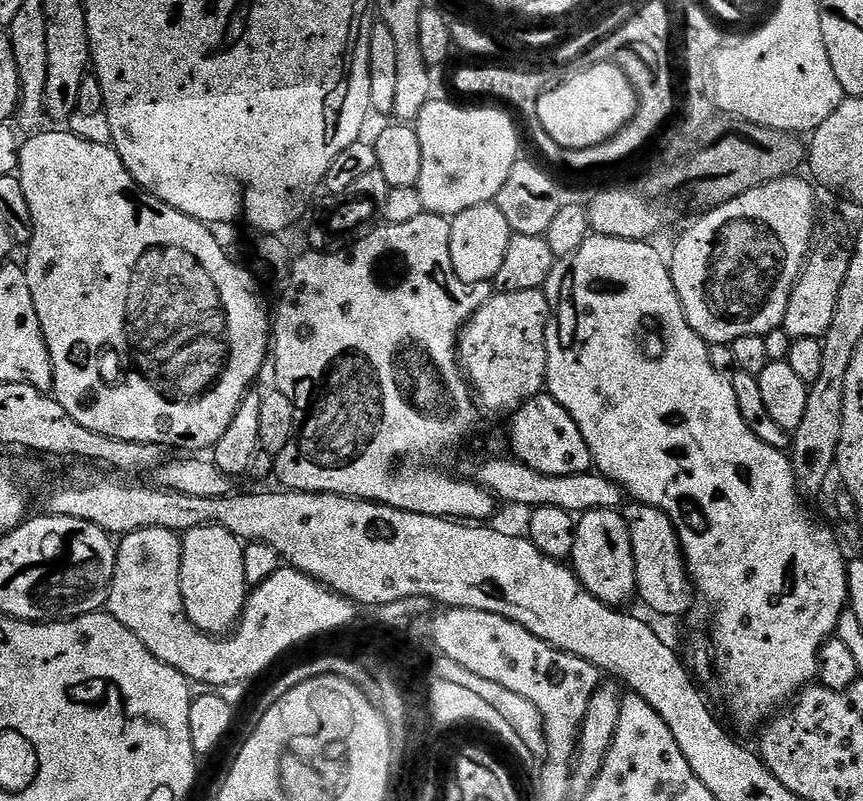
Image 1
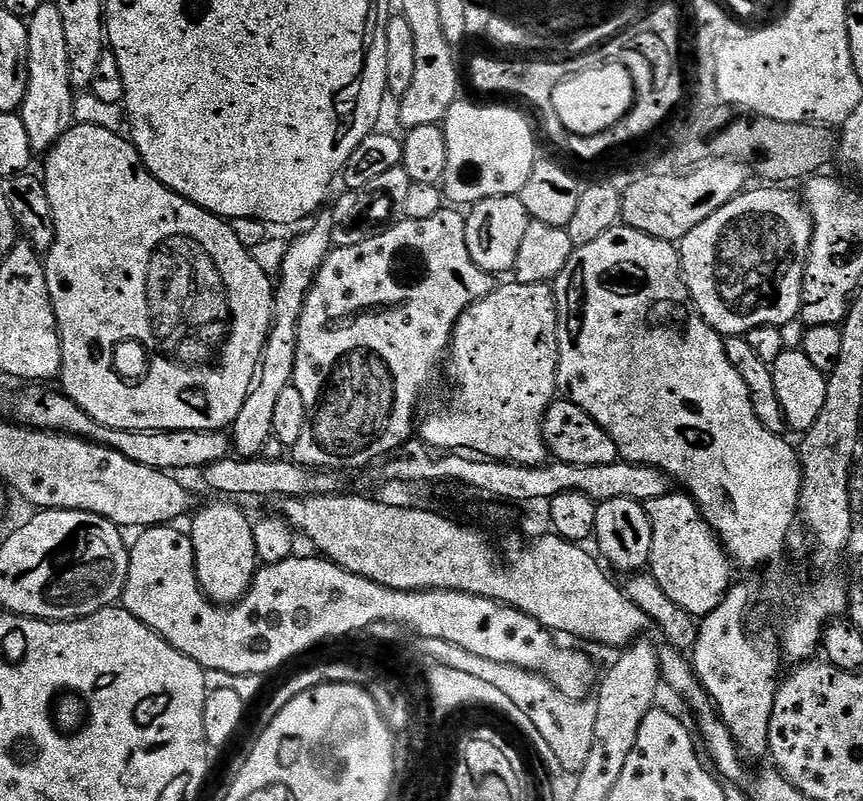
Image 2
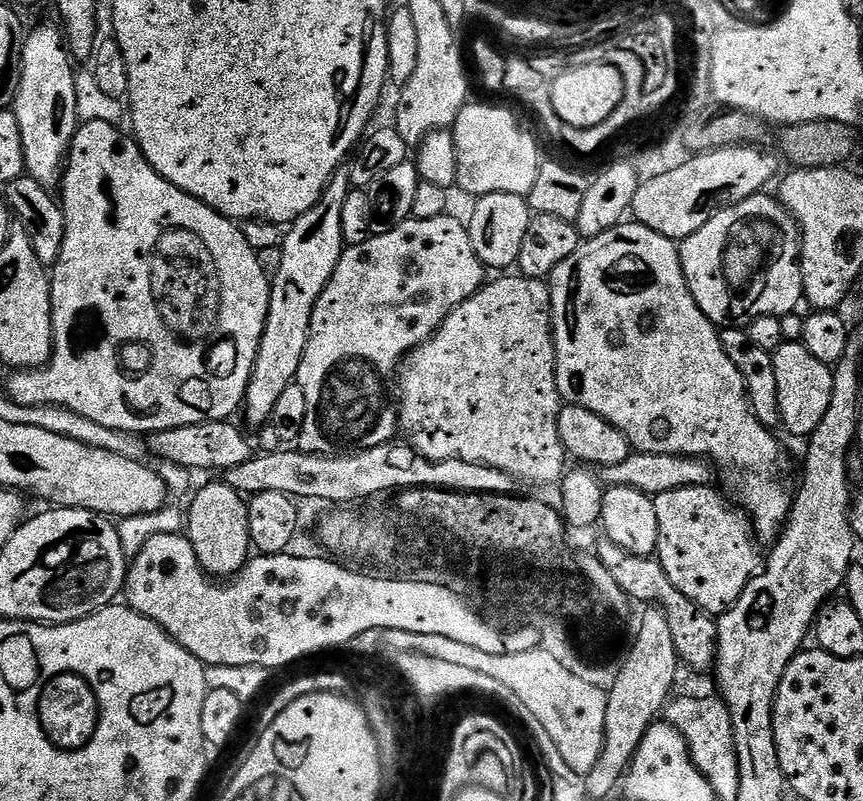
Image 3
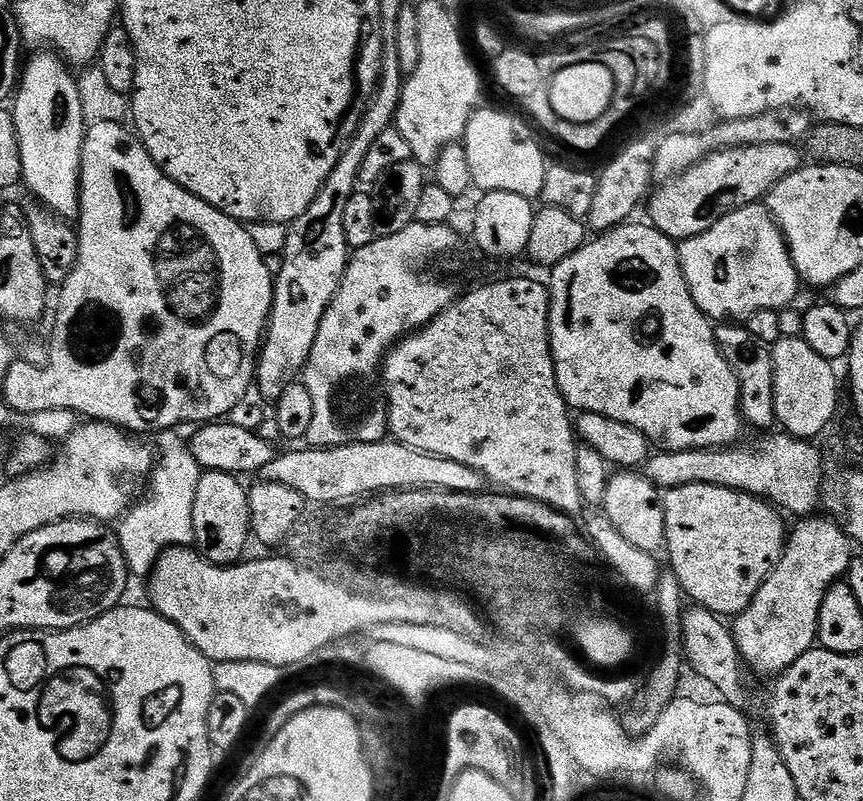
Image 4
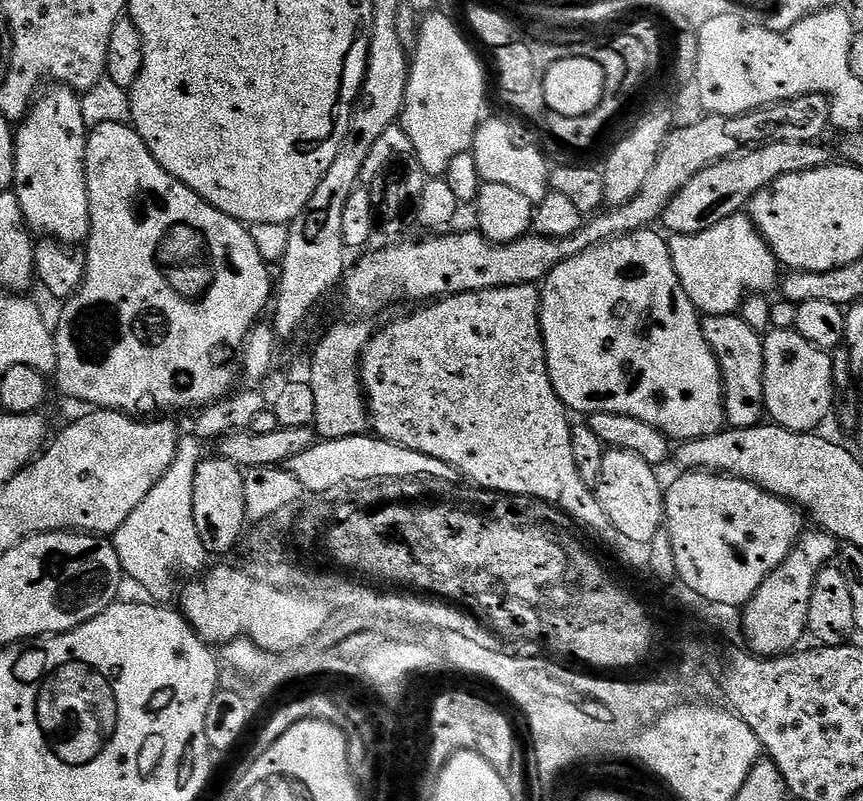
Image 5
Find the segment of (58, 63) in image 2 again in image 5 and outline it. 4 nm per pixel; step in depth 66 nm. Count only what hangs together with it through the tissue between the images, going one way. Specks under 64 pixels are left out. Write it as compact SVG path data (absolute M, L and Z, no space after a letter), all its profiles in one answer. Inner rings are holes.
M52 86L46 92L33 103L14 132L14 191L33 233L61 240L63 244L80 246L90 234L90 198L84 161L90 129L83 121L81 97L77 93L63 86Z

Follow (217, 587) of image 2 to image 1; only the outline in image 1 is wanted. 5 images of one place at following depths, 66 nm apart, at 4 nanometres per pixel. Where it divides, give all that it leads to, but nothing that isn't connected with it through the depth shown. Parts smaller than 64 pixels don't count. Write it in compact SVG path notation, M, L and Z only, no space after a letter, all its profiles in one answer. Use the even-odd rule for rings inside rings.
M209 522L183 533L182 582L184 608L189 620L201 630L216 630L239 621L250 595L250 583L245 560L245 545L231 528Z

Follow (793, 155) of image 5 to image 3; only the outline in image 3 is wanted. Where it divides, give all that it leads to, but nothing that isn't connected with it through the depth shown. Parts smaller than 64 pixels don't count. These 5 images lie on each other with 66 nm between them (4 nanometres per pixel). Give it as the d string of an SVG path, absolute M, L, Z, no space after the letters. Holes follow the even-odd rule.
M727 144L725 148L700 153L686 162L686 166L670 170L670 174L658 174L658 178L643 181L630 209L635 223L677 242L702 230L702 226L712 222L714 214L738 202L746 202L746 198L761 195L775 178L781 161L760 150L751 144Z

